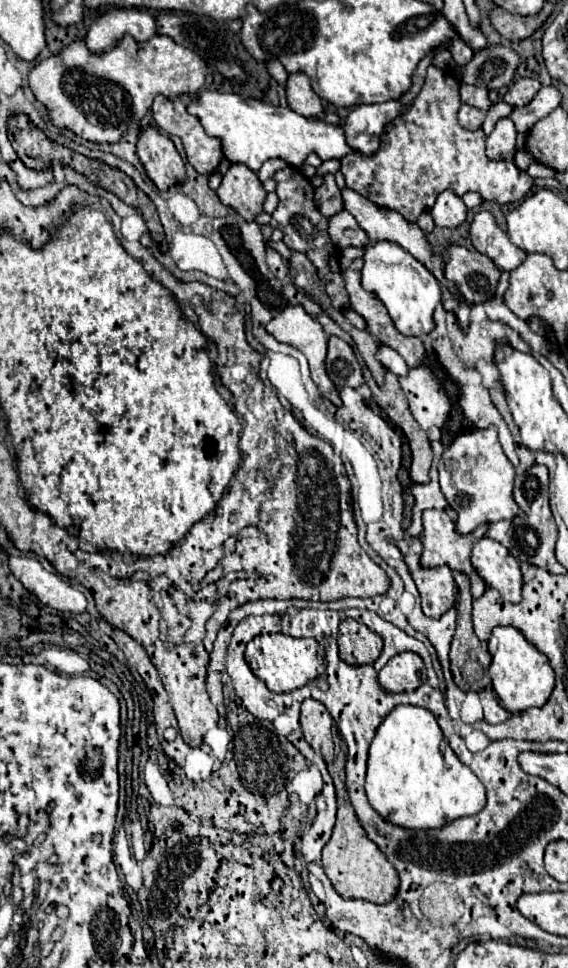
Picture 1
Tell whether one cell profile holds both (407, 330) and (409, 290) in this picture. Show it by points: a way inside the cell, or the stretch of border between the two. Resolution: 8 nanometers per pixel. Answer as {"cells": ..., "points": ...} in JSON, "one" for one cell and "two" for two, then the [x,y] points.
{"cells":"one","points":[[398,292]]}

